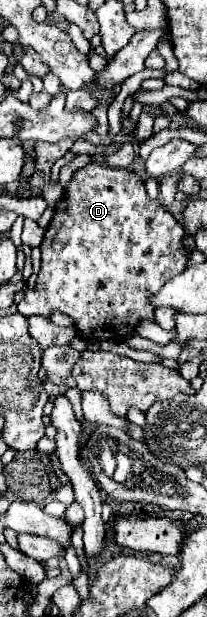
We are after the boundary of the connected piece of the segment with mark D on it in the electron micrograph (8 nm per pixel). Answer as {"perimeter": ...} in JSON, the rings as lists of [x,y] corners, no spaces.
{"perimeter":[[[89,162],[85,168],[75,172],[73,182],[65,190],[65,198],[55,208],[55,216],[49,222],[45,238],[43,238],[43,242],[39,246],[41,248],[41,270],[37,274],[37,284],[35,284],[35,288],[27,288],[25,290],[25,296],[17,304],[17,310],[23,316],[31,316],[31,314],[51,316],[51,312],[63,312],[63,314],[67,314],[67,316],[71,316],[75,320],[75,328],[81,332],[81,336],[98,342],[104,340],[123,342],[123,338],[129,334],[129,330],[135,328],[135,324],[139,320],[153,318],[153,306],[147,304],[147,298],[151,294],[155,294],[155,290],[159,290],[159,286],[163,286],[163,282],[175,278],[177,274],[181,274],[185,270],[185,264],[187,264],[187,258],[189,258],[189,250],[179,250],[179,238],[183,238],[183,226],[157,200],[155,202],[149,200],[149,196],[145,192],[145,186],[143,186],[143,180],[139,180],[139,176],[135,176],[133,172],[123,170],[123,168],[107,168],[105,164]]]}

